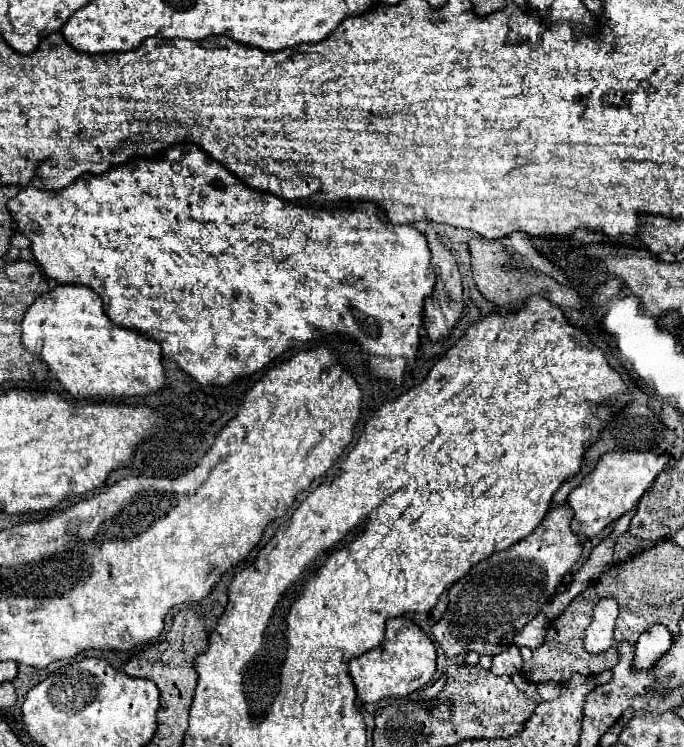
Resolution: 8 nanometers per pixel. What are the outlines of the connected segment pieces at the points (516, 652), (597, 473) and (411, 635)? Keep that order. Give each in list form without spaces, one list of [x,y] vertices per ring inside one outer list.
[[[510,645],[510,649],[502,651],[500,655],[496,655],[492,659],[492,667],[490,671],[494,675],[514,675],[518,673],[522,667],[522,655],[520,655],[520,649],[516,645]]]
[[[618,451],[602,455],[596,469],[568,495],[566,503],[574,511],[574,533],[580,537],[596,537],[604,527],[628,513],[654,483],[658,473],[666,469],[666,463],[666,455],[654,455],[650,451]]]
[[[406,617],[388,619],[386,621],[386,637],[384,637],[382,645],[376,649],[370,649],[350,661],[350,675],[356,685],[356,695],[364,703],[380,701],[384,697],[408,697],[416,689],[422,689],[434,677],[434,671],[436,671],[436,645],[434,645],[434,641],[414,621],[410,621]]]

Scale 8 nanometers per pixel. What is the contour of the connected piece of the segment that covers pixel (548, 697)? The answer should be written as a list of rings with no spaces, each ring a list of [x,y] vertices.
[[[540,683],[537,685],[537,691],[543,702],[551,701],[560,696],[561,685],[557,683]]]

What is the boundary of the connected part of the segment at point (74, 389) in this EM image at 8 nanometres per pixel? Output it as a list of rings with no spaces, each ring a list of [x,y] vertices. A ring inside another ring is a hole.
[[[56,285],[52,291],[40,295],[24,313],[22,343],[28,351],[40,355],[40,359],[48,365],[50,373],[54,373],[62,387],[76,399],[148,395],[164,385],[160,345],[154,339],[114,325],[102,309],[102,299],[86,285]]]

